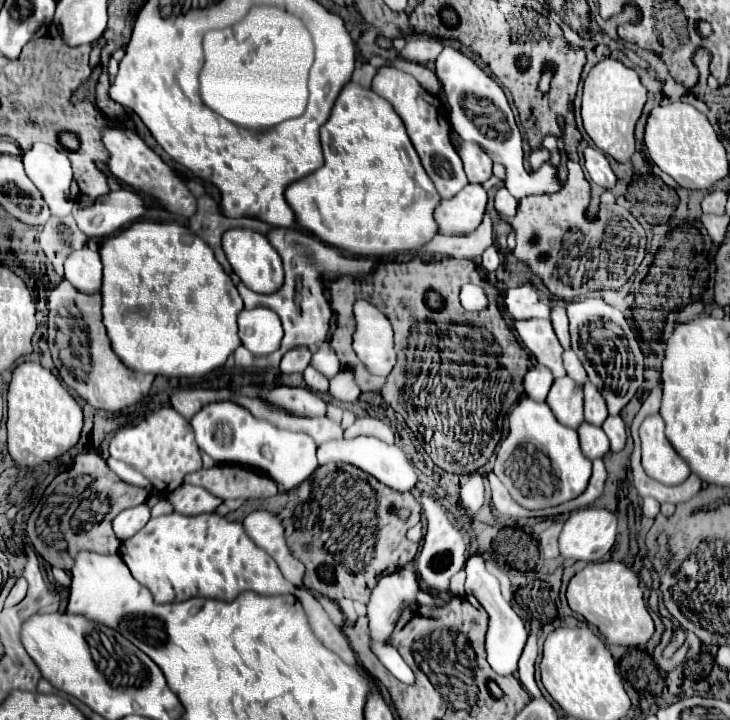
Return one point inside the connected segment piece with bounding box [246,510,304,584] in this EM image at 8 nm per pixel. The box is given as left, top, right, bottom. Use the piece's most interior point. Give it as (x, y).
(266, 530)

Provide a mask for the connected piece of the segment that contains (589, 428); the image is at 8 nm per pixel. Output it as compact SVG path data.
M584 422L584 424L578 428L578 436L580 436L582 452L584 452L584 456L586 456L588 460L604 458L604 454L610 450L608 436L606 436L604 430L598 428L598 426L592 426L592 424Z

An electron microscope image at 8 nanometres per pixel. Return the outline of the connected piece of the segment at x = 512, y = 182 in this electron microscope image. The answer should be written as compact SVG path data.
M508 158L504 186L516 200L522 200L528 196L556 194L564 184L558 178L558 168L552 162L548 162L548 168L542 168L542 172L526 172L522 166L522 158L518 158L518 164L510 162Z

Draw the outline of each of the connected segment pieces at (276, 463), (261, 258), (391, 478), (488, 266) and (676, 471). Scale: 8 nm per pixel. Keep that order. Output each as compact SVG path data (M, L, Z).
M236 402L206 404L190 420L196 444L199 448L204 470L210 470L219 463L242 464L260 468L282 488L292 490L318 468L316 444L308 434L294 434L290 430L276 428L268 420L256 418L244 406Z
M230 228L222 236L222 248L226 252L228 262L232 264L232 270L240 276L240 280L254 292L266 294L278 290L284 282L284 270L282 270L282 260L280 254L270 246L268 238L260 232L254 232L250 228Z
M358 436L348 440L348 462L398 492L408 492L408 486L412 486L412 474L416 480L414 466L402 448L378 438Z
M490 244L490 246L484 250L484 254L482 254L480 266L482 266L484 270L492 272L492 270L498 268L498 264L500 264L500 252L498 252L498 248L496 248L494 244Z
M660 414L648 416L640 426L642 466L646 474L666 486L682 484L690 476L690 466L676 454L664 434L664 420Z

